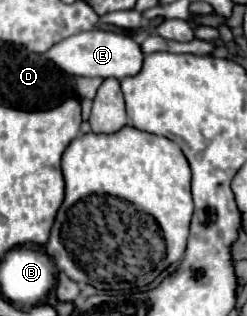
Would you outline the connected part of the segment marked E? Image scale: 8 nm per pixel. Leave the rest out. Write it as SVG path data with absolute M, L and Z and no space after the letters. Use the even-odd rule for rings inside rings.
M91 30L91 32L81 32L75 36L69 36L57 44L53 44L43 58L51 60L55 66L59 66L63 72L71 76L85 76L85 78L125 78L129 74L137 74L141 70L143 54L139 44L125 36L125 34L115 34L115 32L105 32L105 30Z

